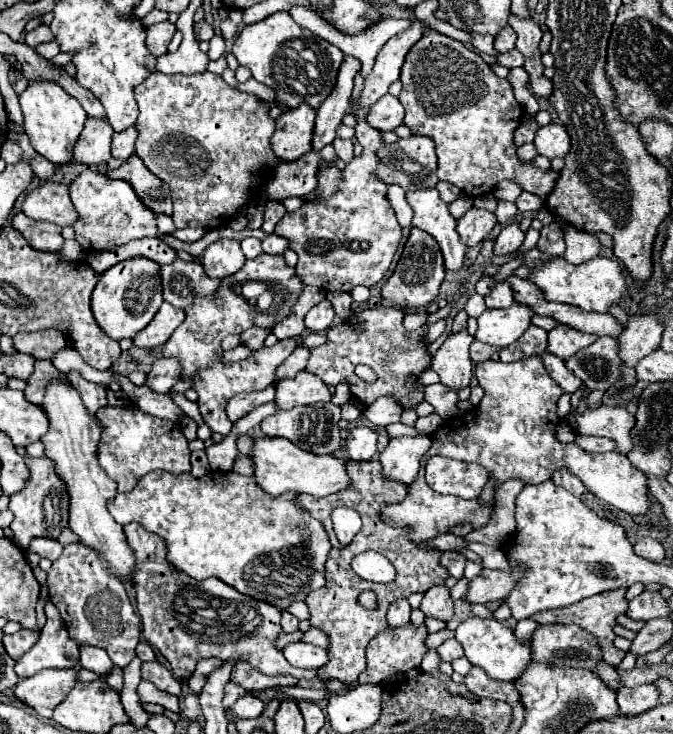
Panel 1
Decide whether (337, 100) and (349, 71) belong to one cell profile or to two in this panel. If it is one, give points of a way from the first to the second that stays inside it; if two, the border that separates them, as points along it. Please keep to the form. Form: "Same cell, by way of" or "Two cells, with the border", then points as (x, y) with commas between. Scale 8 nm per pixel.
Same cell, by way of (346, 86)

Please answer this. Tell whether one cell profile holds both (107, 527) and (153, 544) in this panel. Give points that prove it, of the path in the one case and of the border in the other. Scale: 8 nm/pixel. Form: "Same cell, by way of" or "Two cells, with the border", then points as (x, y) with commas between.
Two cells, with the border (123, 525), (123, 529), (126, 533), (128, 544), (134, 549), (135, 552), (135, 572), (133, 581)

